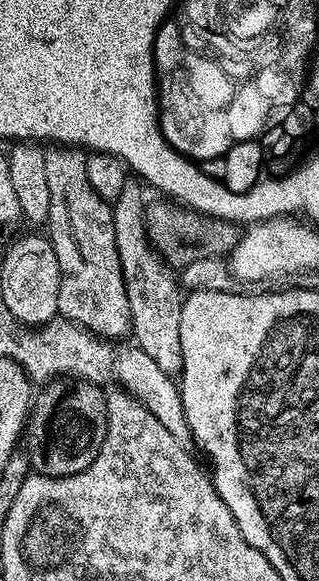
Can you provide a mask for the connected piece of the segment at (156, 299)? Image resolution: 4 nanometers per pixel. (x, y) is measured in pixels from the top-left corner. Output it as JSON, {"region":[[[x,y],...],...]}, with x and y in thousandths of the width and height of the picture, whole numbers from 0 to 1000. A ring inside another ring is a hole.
{"region":[[[401,312],[379,339],[357,344],[348,367],[386,482],[408,511],[411,570],[420,589],[492,621],[505,642],[561,649],[574,644],[574,609],[567,587],[555,587],[549,532],[574,528],[577,509],[567,506],[564,482],[542,472],[514,441],[473,427],[476,406],[458,394],[451,355],[455,336],[436,330],[423,312]]]}

